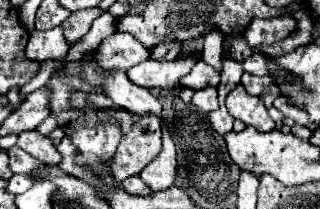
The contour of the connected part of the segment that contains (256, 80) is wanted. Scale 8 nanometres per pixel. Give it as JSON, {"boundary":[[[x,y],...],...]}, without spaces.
{"boundary":[[[245,73],[245,75],[241,77],[241,83],[243,83],[243,87],[245,87],[251,95],[257,95],[259,99],[263,99],[263,103],[265,103],[267,109],[269,109],[269,107],[273,105],[273,101],[279,97],[279,87],[275,87],[269,77],[257,77],[257,75]]]}

